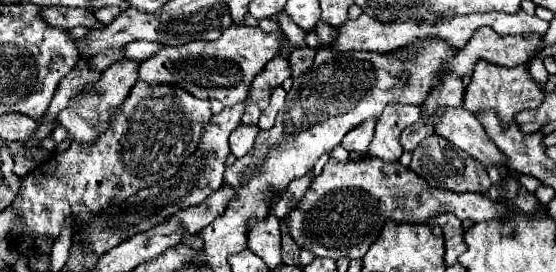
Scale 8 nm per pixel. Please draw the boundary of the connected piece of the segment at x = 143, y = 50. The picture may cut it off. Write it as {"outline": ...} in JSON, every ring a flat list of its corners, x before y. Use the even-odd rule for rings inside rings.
{"outline":[[135,41,135,43,129,43,129,45,127,45,127,57,145,61,145,59,153,57,155,53,159,53,163,47,165,47,165,45,161,45,161,43,157,43,157,41]]}

